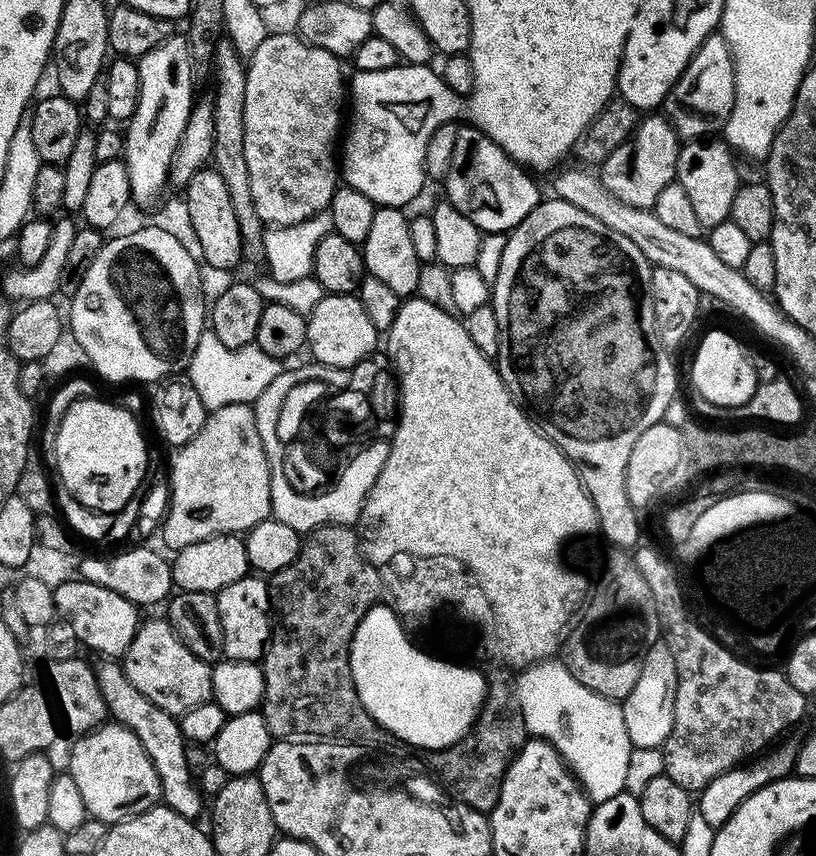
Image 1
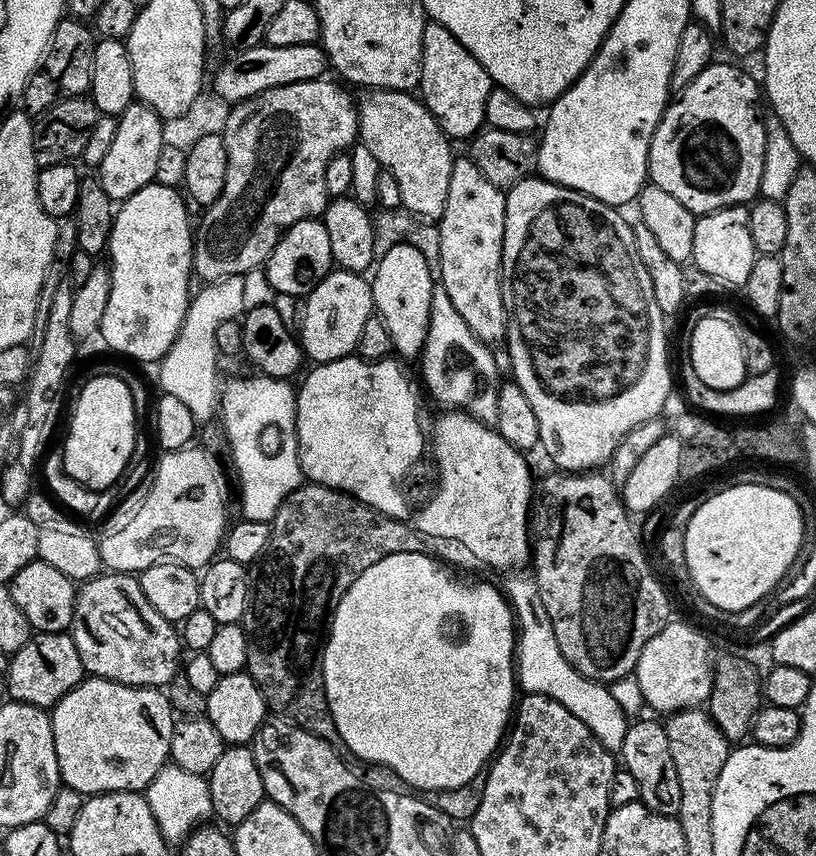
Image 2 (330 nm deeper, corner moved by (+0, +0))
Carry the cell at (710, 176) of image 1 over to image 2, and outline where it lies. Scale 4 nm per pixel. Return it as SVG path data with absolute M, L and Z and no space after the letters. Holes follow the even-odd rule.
M713 62L690 86L679 89L677 96L665 107L652 135L648 151L651 183L674 194L686 210L697 214L755 201L768 133L756 105L762 100L757 77L732 64Z

